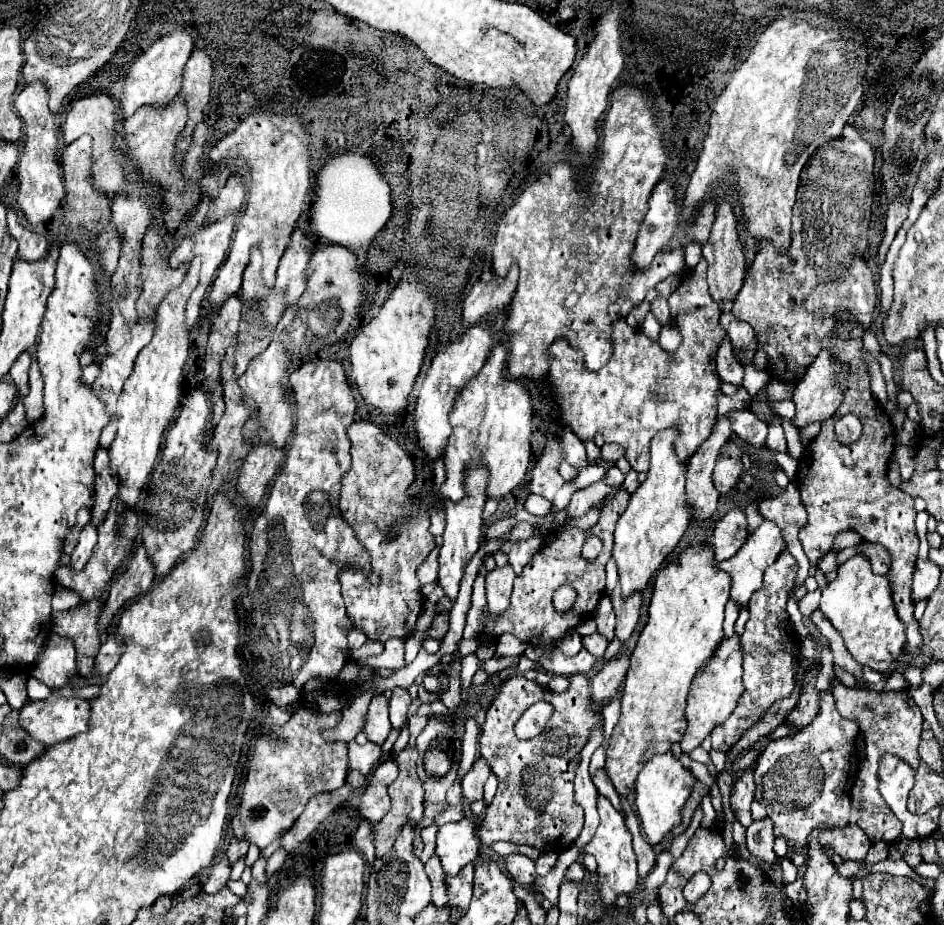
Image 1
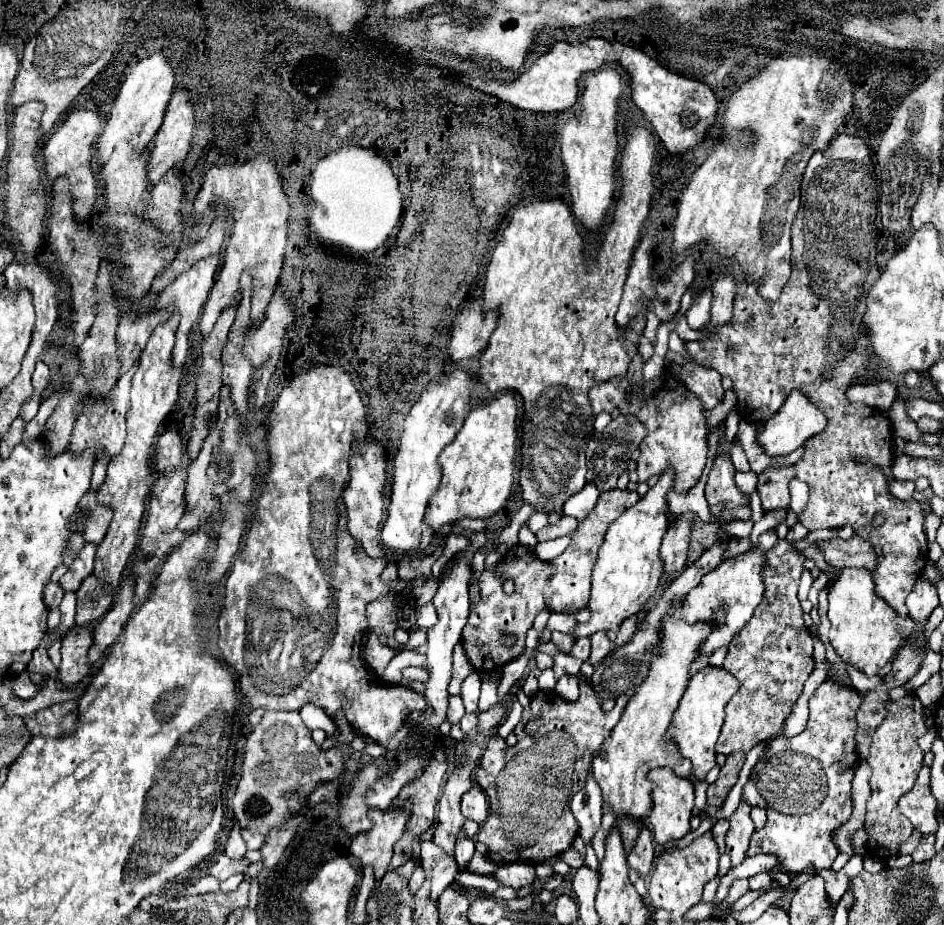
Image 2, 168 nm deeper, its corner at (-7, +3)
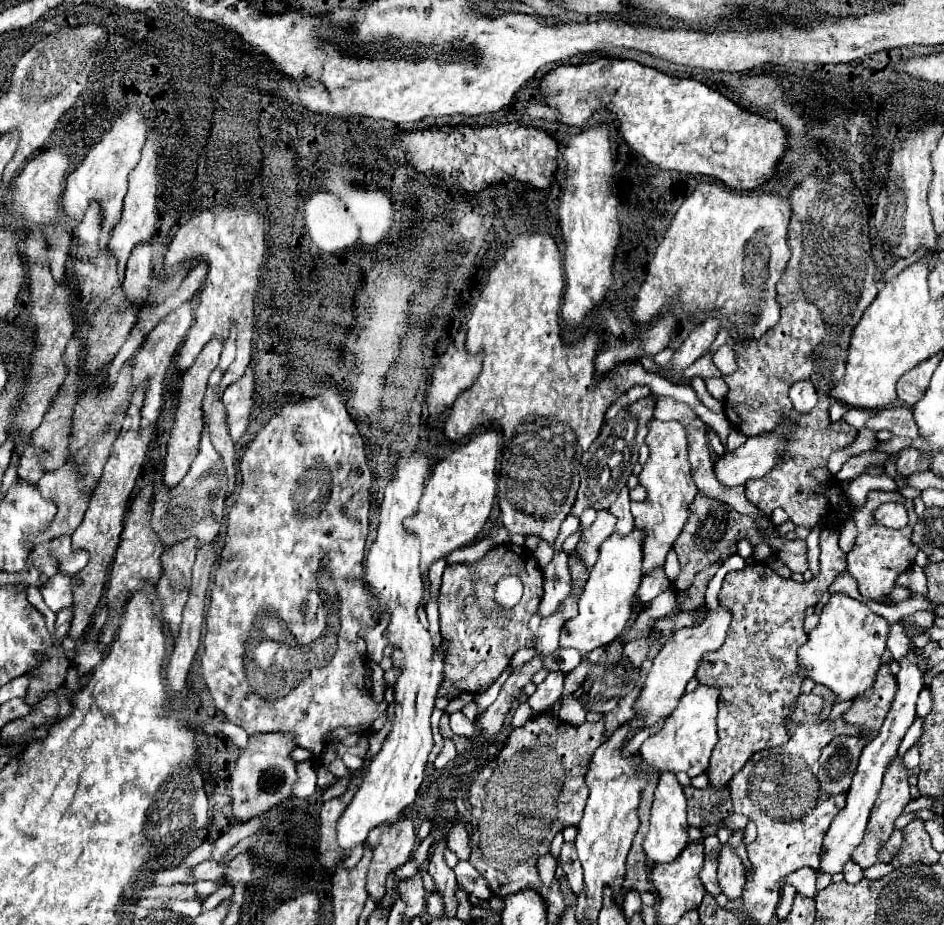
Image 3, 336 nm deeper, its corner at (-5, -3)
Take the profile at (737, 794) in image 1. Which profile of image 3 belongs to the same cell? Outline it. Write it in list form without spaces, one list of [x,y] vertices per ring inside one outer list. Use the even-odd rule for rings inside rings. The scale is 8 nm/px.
[[[735,832],[731,838],[731,846],[723,846],[719,856],[719,888],[729,900],[737,900],[745,886],[745,866],[733,854],[733,846],[739,846],[743,840],[743,832]]]

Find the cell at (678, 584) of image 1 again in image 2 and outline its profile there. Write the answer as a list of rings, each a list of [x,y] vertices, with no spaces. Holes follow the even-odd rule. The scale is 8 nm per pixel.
[[[719,606],[715,610],[715,620],[709,620],[709,622],[701,620],[701,622],[689,624],[683,618],[675,618],[673,614],[663,620],[663,628],[659,634],[659,644],[657,644],[659,654],[645,656],[645,660],[649,662],[647,676],[635,688],[635,694],[631,696],[627,708],[623,710],[621,720],[617,722],[611,736],[603,742],[601,750],[593,758],[593,774],[603,790],[603,800],[611,804],[617,818],[627,816],[627,820],[617,824],[627,852],[633,848],[635,836],[639,834],[639,822],[643,822],[651,806],[649,794],[653,790],[653,784],[647,780],[647,772],[651,768],[669,766],[675,774],[689,778],[694,785],[695,807],[701,812],[705,808],[708,783],[698,781],[693,776],[691,762],[681,755],[675,740],[667,738],[667,728],[691,680],[689,668],[697,660],[703,640],[707,640],[707,636],[711,634],[711,630],[715,630],[717,624],[723,624],[723,616],[725,616],[725,608]]]

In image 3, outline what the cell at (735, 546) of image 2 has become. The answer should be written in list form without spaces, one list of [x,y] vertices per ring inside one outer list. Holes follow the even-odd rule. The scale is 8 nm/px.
[[[721,564],[709,566],[709,570],[703,570],[701,574],[697,574],[697,578],[693,580],[693,584],[685,592],[677,592],[677,606],[681,606],[681,610],[691,612],[691,610],[695,610],[697,606],[701,606],[705,602],[703,600],[705,588],[707,588],[709,580],[713,578],[713,574],[719,570],[719,566]]]

